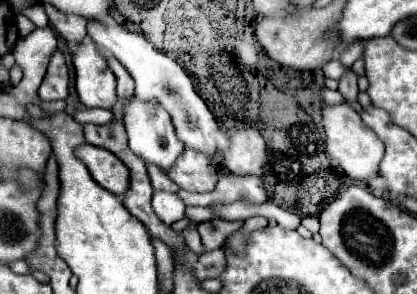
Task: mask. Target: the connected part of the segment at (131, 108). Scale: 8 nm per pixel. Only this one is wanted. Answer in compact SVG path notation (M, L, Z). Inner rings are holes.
M131 97L125 103L125 127L127 127L131 151L137 153L139 157L143 157L147 163L155 163L161 169L171 169L173 163L177 161L177 157L183 153L183 145L179 143L179 139L175 135L169 113L165 113L165 109L161 109L155 103L145 103L137 97Z

